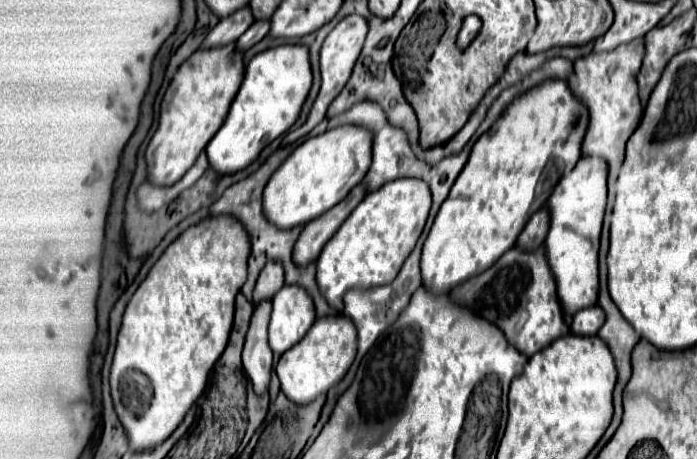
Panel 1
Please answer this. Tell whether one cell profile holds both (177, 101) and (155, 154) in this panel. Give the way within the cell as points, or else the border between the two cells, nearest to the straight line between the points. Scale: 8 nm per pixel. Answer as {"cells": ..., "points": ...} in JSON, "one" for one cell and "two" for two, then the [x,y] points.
{"cells":"one","points":[[173,134]]}

